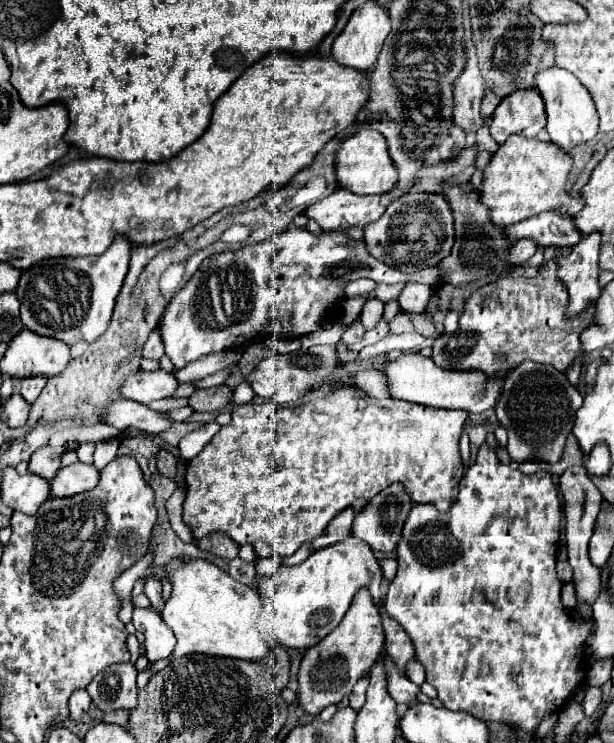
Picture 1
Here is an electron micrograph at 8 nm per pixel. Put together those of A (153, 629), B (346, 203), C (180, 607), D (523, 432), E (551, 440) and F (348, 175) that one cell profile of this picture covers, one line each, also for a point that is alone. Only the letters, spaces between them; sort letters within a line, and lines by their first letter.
A
B
C
D E
F

